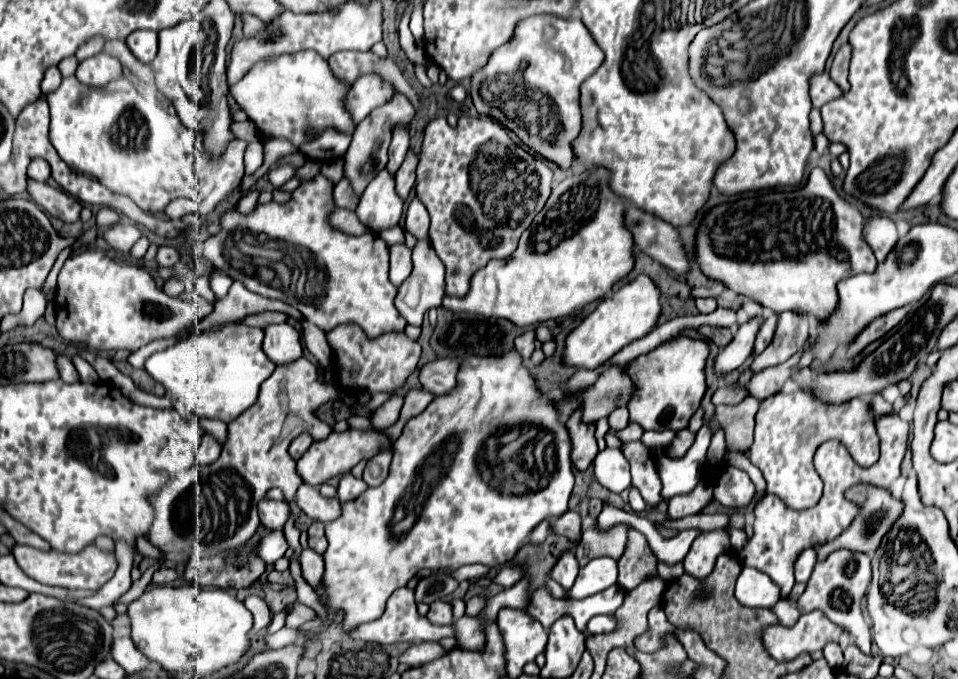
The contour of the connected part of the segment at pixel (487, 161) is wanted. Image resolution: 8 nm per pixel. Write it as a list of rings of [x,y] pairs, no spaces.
[[[461,115],[455,129],[447,125],[445,117],[437,117],[425,129],[417,167],[417,195],[431,215],[429,237],[447,269],[445,295],[465,295],[477,267],[495,257],[509,257],[517,249],[521,233],[541,211],[545,195],[539,193],[537,199],[527,199],[521,179],[511,181],[509,169],[515,167],[507,163],[519,157],[523,157],[521,149],[509,139],[507,131],[489,117]]]

